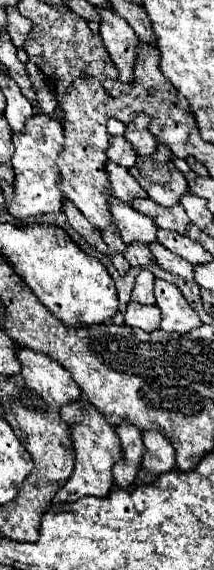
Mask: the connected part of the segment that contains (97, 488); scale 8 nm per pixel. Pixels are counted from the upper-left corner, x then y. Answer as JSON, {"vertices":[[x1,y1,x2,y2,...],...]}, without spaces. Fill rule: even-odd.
{"vertices":[[74,401,60,409,62,421,70,427,72,447,74,447,74,471,66,485,56,493,58,501,76,501,86,495,104,497,114,487,112,465,120,459,120,441,116,439,114,427,92,407,88,401]]}

